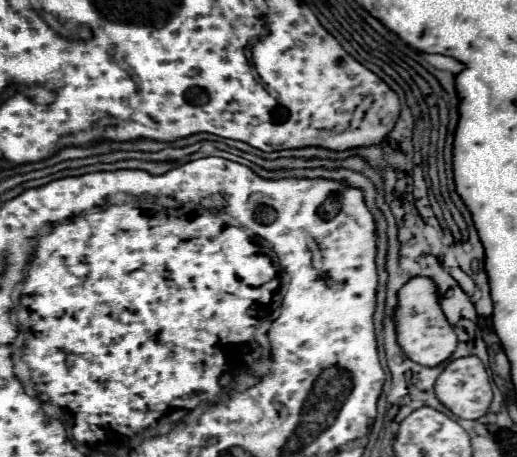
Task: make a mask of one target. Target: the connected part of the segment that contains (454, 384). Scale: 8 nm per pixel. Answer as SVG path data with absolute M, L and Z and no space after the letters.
M470 356L472 364L468 364L466 368L444 368L444 372L438 376L434 392L438 396L438 400L458 418L466 418L466 420L478 420L482 418L490 404L492 404L492 388L490 388L490 380L486 374L486 368L482 364L482 360L478 356Z

